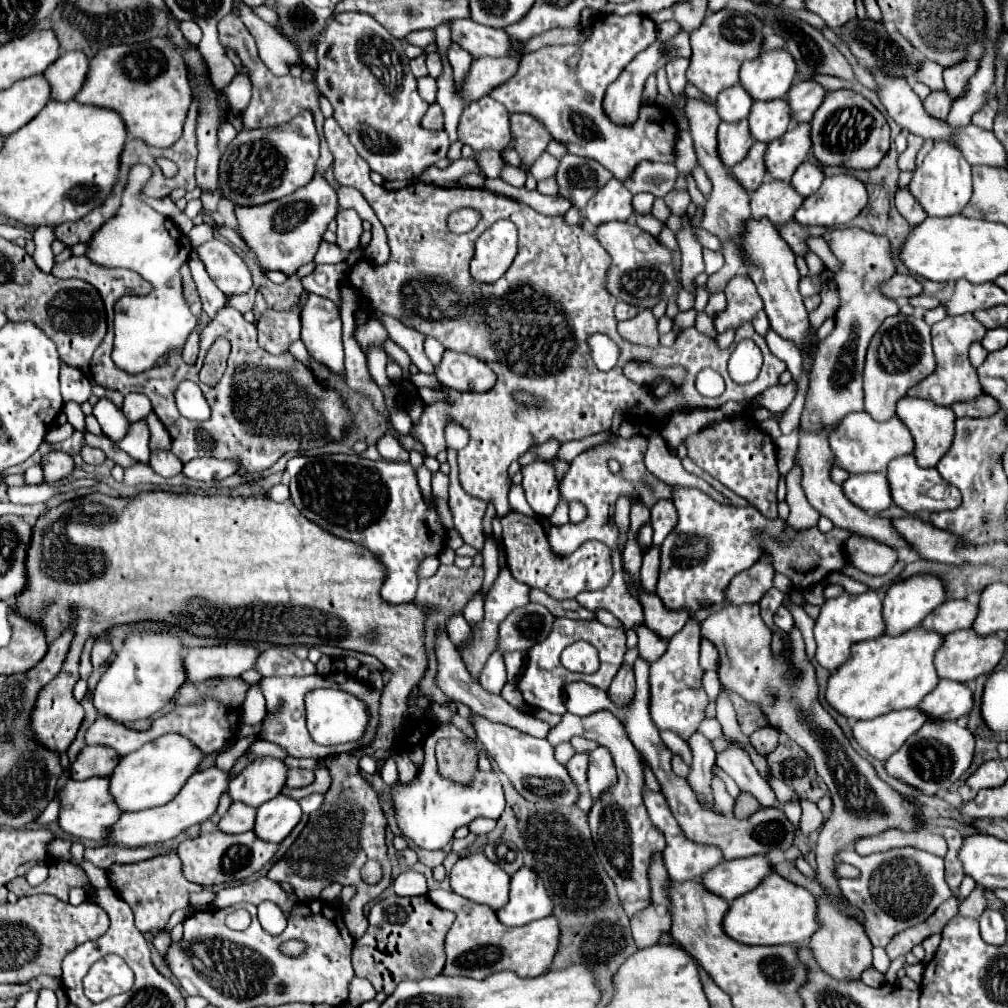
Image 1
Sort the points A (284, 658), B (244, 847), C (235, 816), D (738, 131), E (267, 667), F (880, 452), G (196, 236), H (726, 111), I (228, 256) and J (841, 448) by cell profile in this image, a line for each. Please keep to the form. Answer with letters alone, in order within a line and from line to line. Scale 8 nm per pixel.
A E
B
C
D
F J
G
H
I

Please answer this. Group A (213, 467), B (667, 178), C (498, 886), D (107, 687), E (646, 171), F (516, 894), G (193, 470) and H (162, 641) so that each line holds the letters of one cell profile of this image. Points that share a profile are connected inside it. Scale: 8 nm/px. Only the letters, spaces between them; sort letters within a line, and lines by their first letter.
A G
B E
C
D H
F

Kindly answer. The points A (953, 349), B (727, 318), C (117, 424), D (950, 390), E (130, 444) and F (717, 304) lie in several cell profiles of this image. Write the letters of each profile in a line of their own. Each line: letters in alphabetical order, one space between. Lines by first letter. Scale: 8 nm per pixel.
A D
B
C
E
F

